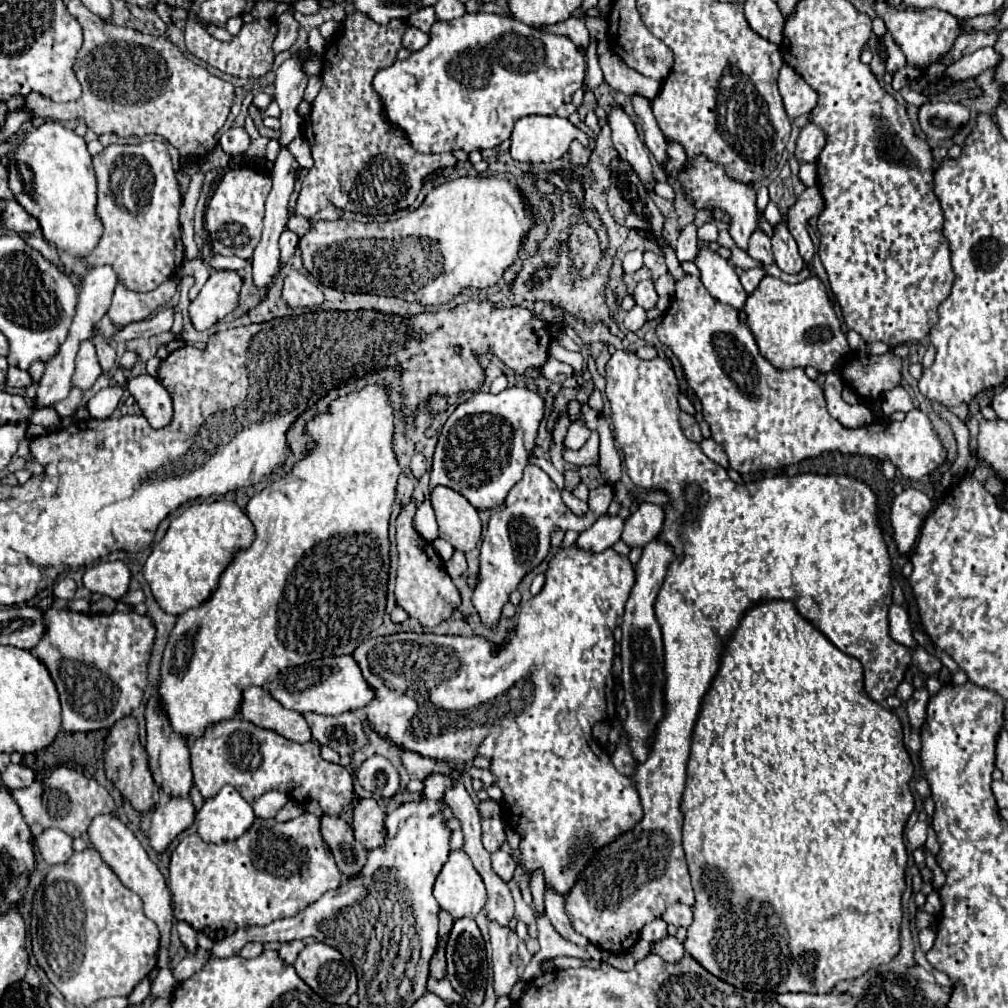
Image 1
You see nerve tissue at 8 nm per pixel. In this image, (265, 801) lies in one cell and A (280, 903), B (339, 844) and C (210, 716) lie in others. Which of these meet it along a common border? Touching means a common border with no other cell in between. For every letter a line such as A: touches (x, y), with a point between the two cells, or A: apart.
A: touches (264, 817)
B: apart
C: apart

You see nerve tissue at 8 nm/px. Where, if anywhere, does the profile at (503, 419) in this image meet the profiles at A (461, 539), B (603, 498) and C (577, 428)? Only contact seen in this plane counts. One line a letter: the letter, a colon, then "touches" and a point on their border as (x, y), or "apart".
A: touches (458, 492)
B: touches (511, 488)
C: apart

